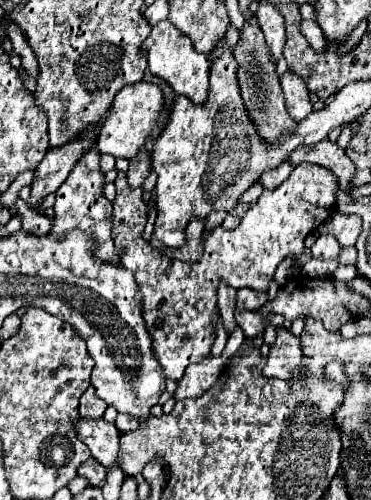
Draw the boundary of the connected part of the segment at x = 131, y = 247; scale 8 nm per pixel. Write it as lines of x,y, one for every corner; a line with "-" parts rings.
301,162
281,186
263,190
259,200
243,214
237,228
225,230
223,226
217,226
211,234
205,234
205,254
195,264
171,260
141,238
147,224
143,188
131,188
125,172
117,172
115,188
113,240
117,254
121,264
131,270
139,282
145,322
149,322
153,348
157,350
165,376
181,380
185,368
205,360
215,342
215,326
219,320
217,286
225,282
235,288
249,286
267,292
277,266
285,258
303,254
305,238
335,212
339,180
325,166

